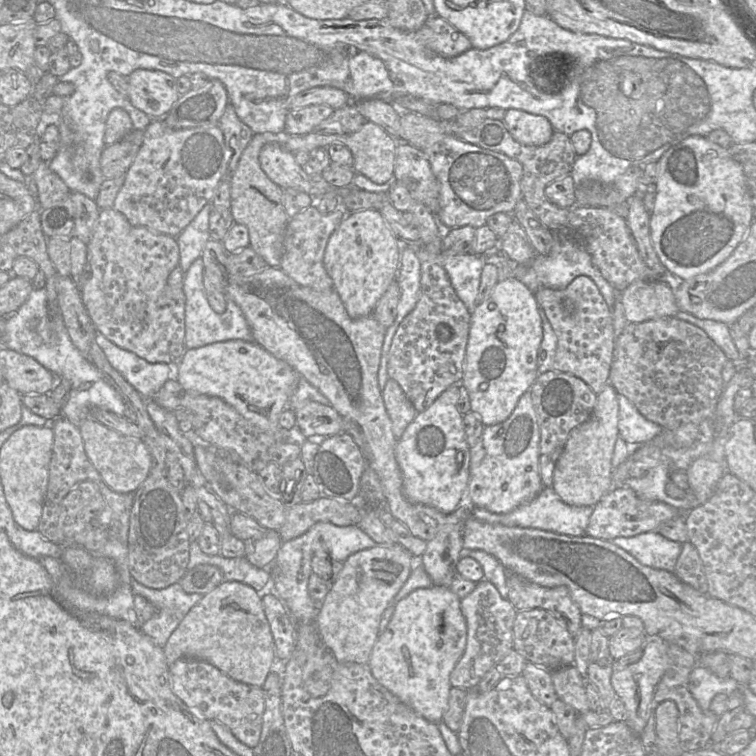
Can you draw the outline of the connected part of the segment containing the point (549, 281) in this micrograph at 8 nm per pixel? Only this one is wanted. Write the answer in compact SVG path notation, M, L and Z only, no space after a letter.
M553 231L553 247L547 255L537 254L528 264L518 264L512 260L503 259L504 270L502 276L513 276L527 286L533 293L541 288L564 289L576 277L583 275L591 278L604 297L607 305L611 308L616 303L619 293L602 276L600 271L593 265L590 254L583 243L571 238L564 231Z

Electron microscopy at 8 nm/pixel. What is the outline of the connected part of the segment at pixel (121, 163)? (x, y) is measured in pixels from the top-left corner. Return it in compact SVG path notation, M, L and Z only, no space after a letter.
M133 129L118 142L106 145L100 156L100 169L105 179L125 174L143 141L144 132Z

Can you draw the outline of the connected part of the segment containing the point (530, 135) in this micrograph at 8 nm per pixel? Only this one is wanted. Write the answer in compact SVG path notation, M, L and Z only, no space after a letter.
M518 109L506 110L503 121L514 140L524 145L544 145L551 140L555 132L544 116Z

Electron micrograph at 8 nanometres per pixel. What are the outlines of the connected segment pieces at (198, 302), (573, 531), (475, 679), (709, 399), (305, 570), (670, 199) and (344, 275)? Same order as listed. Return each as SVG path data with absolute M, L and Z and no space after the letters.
M201 258L194 260L183 276L183 292L185 295L185 349L199 348L205 345L225 342L229 340L243 340L255 342L246 318L239 306L226 295L226 310L222 314L216 313L210 306L203 284L204 263Z
M544 487L534 499L505 514L492 513L484 508L471 505L467 505L467 507L470 509L473 517L486 523L536 528L569 536L586 535L586 528L593 513L592 506L572 506L566 504L551 487Z
M488 580L476 583L475 589L461 599L461 611L467 624L465 651L450 675L452 687L473 689L486 673L513 649L513 625L516 608Z
M671 316L640 323L628 322L616 339L609 383L616 389L617 393L624 395L646 419L659 424L664 430L674 430L689 423L711 422L708 420L713 418L715 408L724 390L721 373L727 360L724 352L702 329L684 320Z
M317 522L302 535L284 542L273 563L269 566L273 581L270 594L278 597L292 617L292 623L315 623L319 604L310 597L308 581L312 574L311 561L316 550L325 550L333 559L344 562L352 554L378 545L358 525L336 526L329 522Z
M692 135L671 146L658 162L655 205L650 216L650 234L655 252L678 281L705 274L725 261L745 238L752 222L753 204L742 165L724 148L706 136Z
M376 209L347 214L327 243L323 263L348 315L353 319L372 314L393 281L396 281L402 244Z

